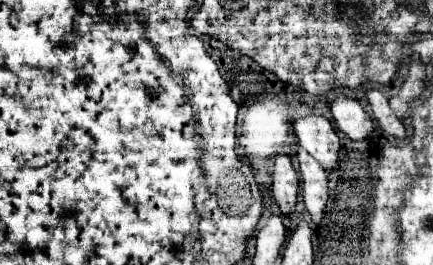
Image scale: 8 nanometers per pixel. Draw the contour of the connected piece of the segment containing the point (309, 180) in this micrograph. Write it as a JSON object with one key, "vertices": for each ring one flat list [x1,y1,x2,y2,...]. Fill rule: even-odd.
{"vertices":[[298,150,298,162,300,162,300,174,302,174,302,196,306,210,312,216,314,224,320,224,322,214,326,210,328,202,328,178,322,166,306,152]]}

